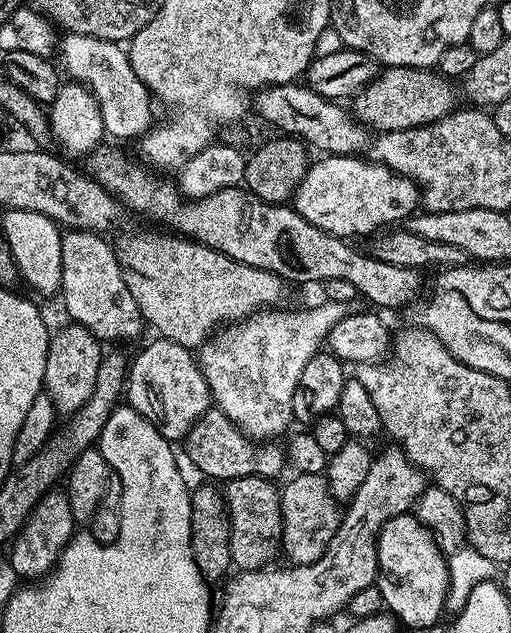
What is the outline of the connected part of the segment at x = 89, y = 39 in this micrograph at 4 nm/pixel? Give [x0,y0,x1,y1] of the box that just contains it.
[59,33,155,139]

